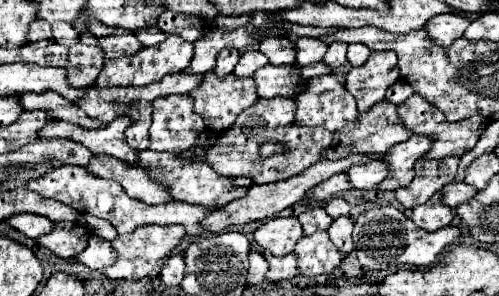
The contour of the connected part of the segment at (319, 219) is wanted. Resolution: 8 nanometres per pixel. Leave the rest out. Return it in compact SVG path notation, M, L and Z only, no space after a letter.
M313 208L313 210L305 210L303 214L299 214L299 222L303 226L305 236L315 234L317 230L327 230L331 220L333 218L323 208Z

